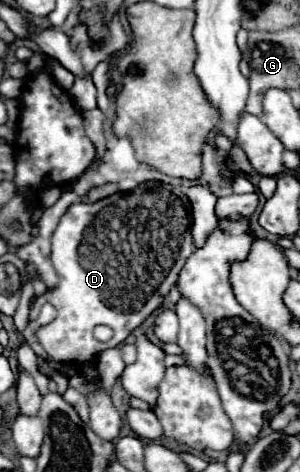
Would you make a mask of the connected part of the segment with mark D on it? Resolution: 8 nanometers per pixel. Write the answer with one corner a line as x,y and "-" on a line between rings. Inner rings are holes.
146,182
140,184
134,192
118,192
94,204
72,204
52,234
52,266
58,274
58,286
48,288
42,296
38,296
36,306
30,312
30,320
36,320
40,308
46,302
58,310
56,320
38,328
38,340
42,348
56,362
94,366
98,354
122,344
128,334
164,302
192,252
194,244
190,238
190,202
178,186
-
98,324
106,324
114,330
110,342
98,342
92,336
92,330

